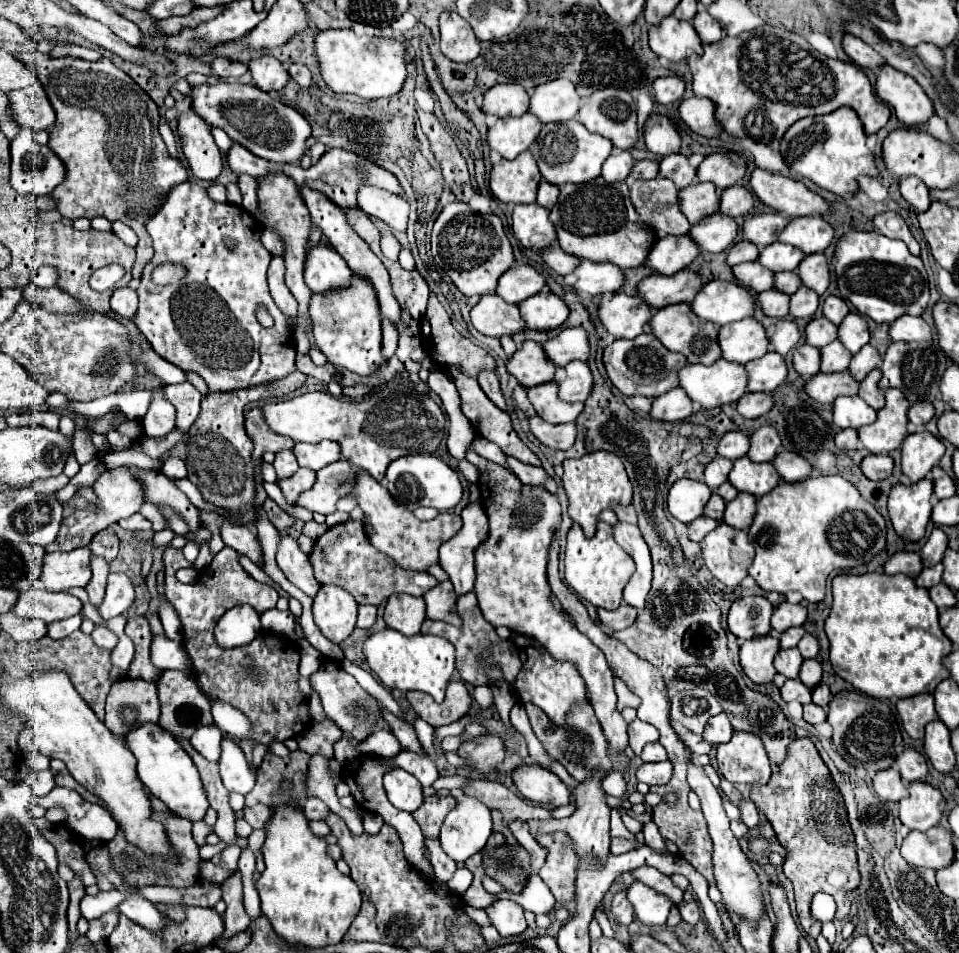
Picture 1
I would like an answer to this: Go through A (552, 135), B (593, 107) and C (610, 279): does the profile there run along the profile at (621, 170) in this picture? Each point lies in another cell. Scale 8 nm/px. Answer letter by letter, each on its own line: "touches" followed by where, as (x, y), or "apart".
A: touches (605, 160)
B: touches (622, 149)
C: apart

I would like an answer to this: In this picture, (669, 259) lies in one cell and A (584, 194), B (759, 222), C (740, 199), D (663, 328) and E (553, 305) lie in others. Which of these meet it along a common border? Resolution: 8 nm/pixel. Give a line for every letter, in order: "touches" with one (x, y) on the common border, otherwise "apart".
A: touches (650, 250)
B: apart
C: apart
D: apart
E: apart

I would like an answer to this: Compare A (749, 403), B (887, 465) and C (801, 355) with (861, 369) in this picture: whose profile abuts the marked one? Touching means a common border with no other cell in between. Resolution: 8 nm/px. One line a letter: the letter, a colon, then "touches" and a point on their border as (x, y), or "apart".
A: apart
B: apart
C: apart

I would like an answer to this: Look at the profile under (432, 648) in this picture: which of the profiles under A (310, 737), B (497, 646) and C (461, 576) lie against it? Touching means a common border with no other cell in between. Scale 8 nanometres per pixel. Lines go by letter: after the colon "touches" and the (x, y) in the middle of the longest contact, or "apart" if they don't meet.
A: apart
B: touches (448, 641)
C: apart

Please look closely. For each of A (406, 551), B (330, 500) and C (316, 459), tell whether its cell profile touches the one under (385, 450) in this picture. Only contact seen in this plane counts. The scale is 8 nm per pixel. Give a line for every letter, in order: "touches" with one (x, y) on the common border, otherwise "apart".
A: touches (373, 477)
B: touches (353, 463)
C: touches (322, 440)

